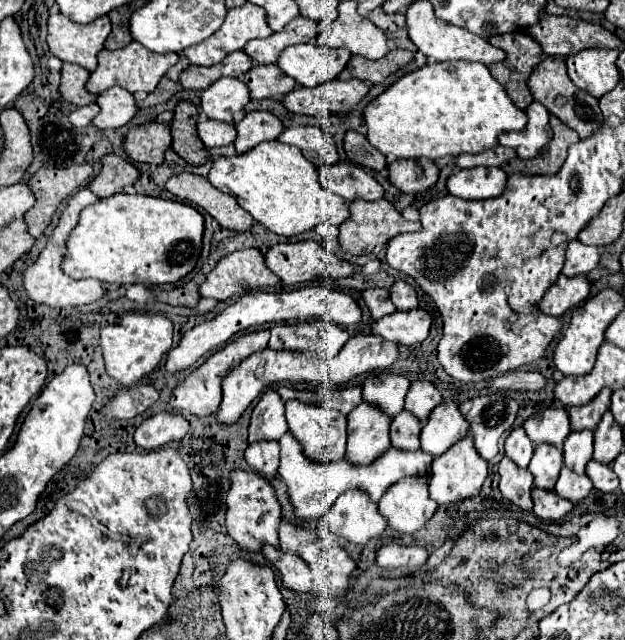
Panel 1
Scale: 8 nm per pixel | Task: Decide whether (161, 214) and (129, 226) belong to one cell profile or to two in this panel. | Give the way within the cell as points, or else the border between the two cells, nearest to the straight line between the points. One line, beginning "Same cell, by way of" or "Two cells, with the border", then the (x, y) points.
Same cell, by way of (147, 219)

